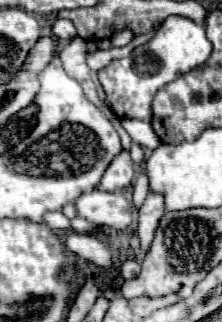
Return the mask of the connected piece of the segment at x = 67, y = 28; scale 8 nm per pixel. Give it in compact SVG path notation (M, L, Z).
M58 19L58 21L54 23L52 33L54 33L54 37L58 37L60 41L70 41L70 39L76 37L76 27L74 27L74 23L72 23L70 19Z

